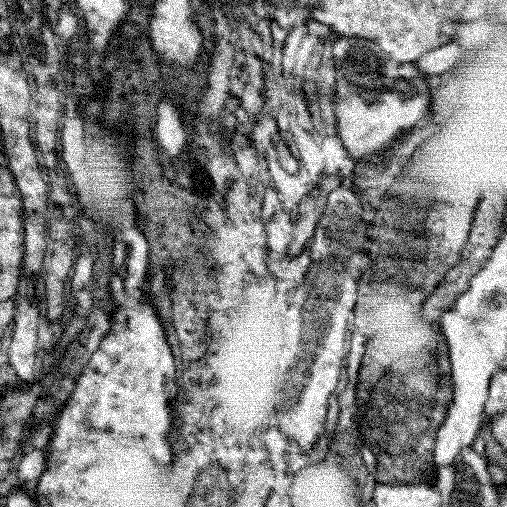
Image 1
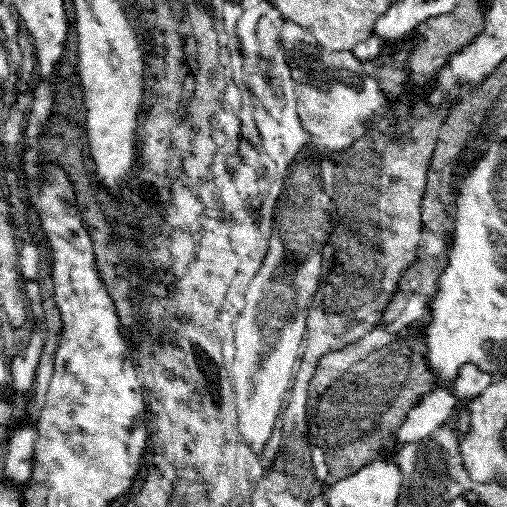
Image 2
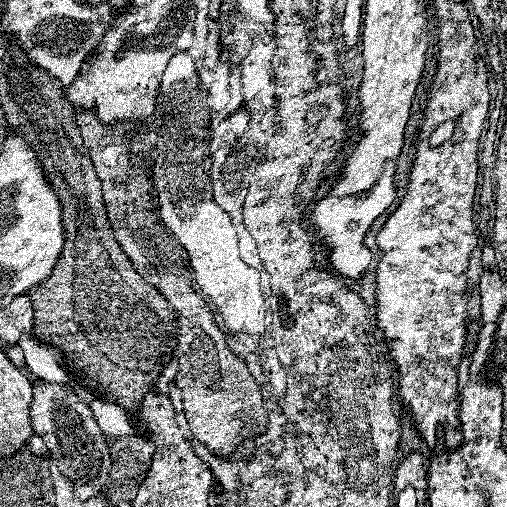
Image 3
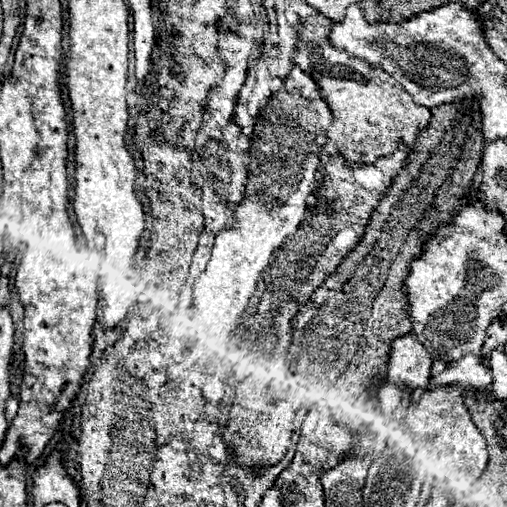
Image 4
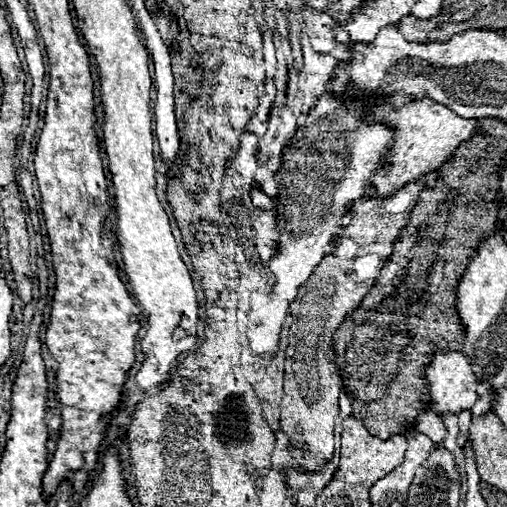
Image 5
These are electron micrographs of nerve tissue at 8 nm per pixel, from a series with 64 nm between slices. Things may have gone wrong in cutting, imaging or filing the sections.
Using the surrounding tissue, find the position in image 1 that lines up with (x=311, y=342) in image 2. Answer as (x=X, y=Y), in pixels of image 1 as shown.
(x=358, y=325)

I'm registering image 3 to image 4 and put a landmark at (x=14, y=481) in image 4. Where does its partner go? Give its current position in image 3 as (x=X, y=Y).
(x=441, y=459)

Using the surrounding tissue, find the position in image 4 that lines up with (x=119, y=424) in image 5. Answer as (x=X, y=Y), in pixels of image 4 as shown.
(x=76, y=387)

